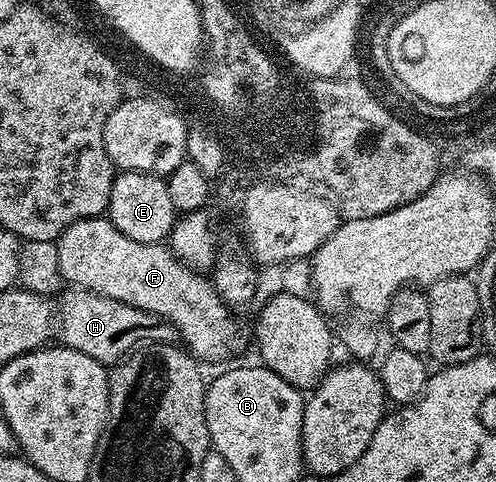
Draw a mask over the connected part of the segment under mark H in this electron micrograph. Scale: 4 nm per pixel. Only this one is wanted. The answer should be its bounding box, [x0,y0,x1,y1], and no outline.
[56,287,159,367]

